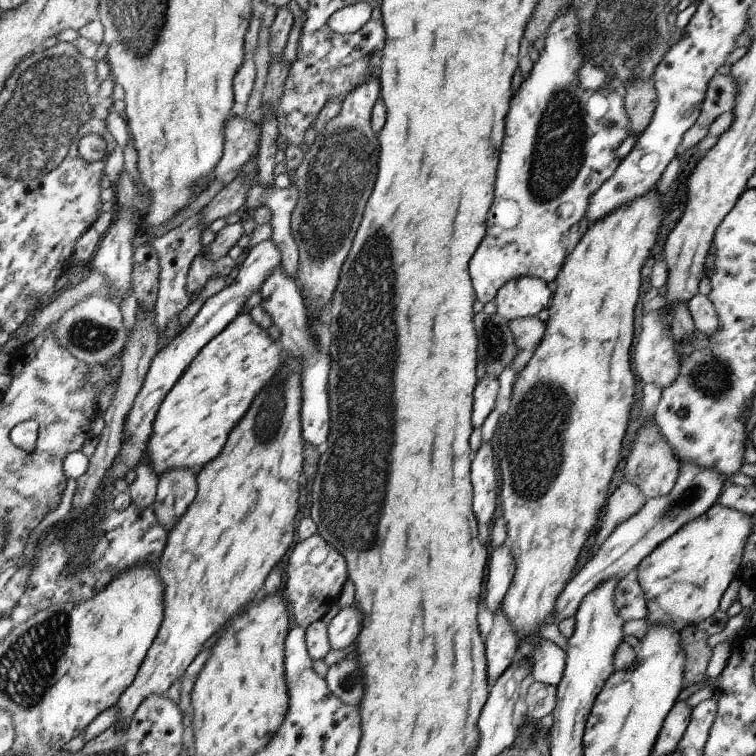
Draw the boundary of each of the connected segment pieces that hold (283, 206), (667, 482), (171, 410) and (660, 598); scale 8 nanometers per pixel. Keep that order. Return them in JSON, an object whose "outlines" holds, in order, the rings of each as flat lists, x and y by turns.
{"outlines":[[[255,182,247,190,250,203,266,206,272,213,271,239,280,249,282,268,294,278,299,261,299,246,291,233,291,214,298,200,298,189,294,186,279,189,274,184,269,187]],[[654,420,642,422,626,462,623,476,636,484,648,499,666,496,676,486,681,462,664,435,659,432]],[[248,313,238,314,220,334,205,344,168,391,156,413,147,445,147,456,157,476,161,478,172,469,184,468,197,474,202,466,218,458,233,426,240,422,254,397,277,372,283,361,282,356,283,353,274,345,268,333]],[[714,503,702,516,684,523,676,534,661,542,642,562,637,564,635,572,646,597,647,618,650,626,662,624,680,632,690,625,702,624,719,608,720,598,730,582,738,577,742,553,749,537,752,516]]]}

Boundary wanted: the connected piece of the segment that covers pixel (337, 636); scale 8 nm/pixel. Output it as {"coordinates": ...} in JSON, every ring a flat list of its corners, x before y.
{"coordinates":[[353,604,348,608,340,609,327,626,331,649,344,650,354,643,360,634,360,622,362,622,362,614]]}

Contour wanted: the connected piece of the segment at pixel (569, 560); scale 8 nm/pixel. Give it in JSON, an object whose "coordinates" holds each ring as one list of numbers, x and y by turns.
{"coordinates":[[656,188,643,197,634,199,628,205,622,205,613,213,604,217,601,221,596,221,590,228,587,228,586,233,580,239,580,242,574,247,572,254,566,256,566,260,561,266,555,278,557,282,556,291,551,296,551,304,549,307,549,315,545,322,545,333,541,338,537,349,526,363,526,366,519,370,518,378,514,381,513,391,511,394,511,403,508,404,509,409,502,414,502,422,498,424,498,428,494,431,494,436,498,438,498,452,500,453,500,478,502,478,502,490,500,496,502,498,502,508,504,510,504,518,507,526,507,544,511,548,513,557,515,558,515,573,510,583,509,589,505,594,501,608,508,620,512,623,513,629,521,640,520,643,528,643,525,638,530,635,540,635,538,624,540,622,550,622,555,609,556,599,560,596,565,586,572,578,572,570,578,562,580,550,584,548,586,540,591,536,590,532,596,531,596,524,600,513,608,498,608,486,612,475,616,472,618,461,622,457,620,448,622,448,622,438,626,434,628,420,630,420,630,410,634,402,634,374,630,368,630,348,634,342,634,312,636,312,636,302,638,302,638,294,640,294,641,278,640,270,646,262,646,258,650,255,650,250,656,242,657,234,660,230,661,220,664,218,664,206,660,207,660,196]]}

